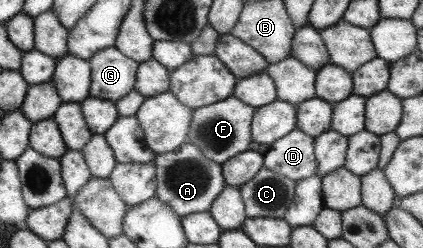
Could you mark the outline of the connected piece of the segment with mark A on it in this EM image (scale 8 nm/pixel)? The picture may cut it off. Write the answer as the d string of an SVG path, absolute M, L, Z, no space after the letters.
M187 141L172 152L156 154L152 163L156 181L154 196L179 218L191 213L208 212L211 202L225 187L221 164L207 159L197 146Z

